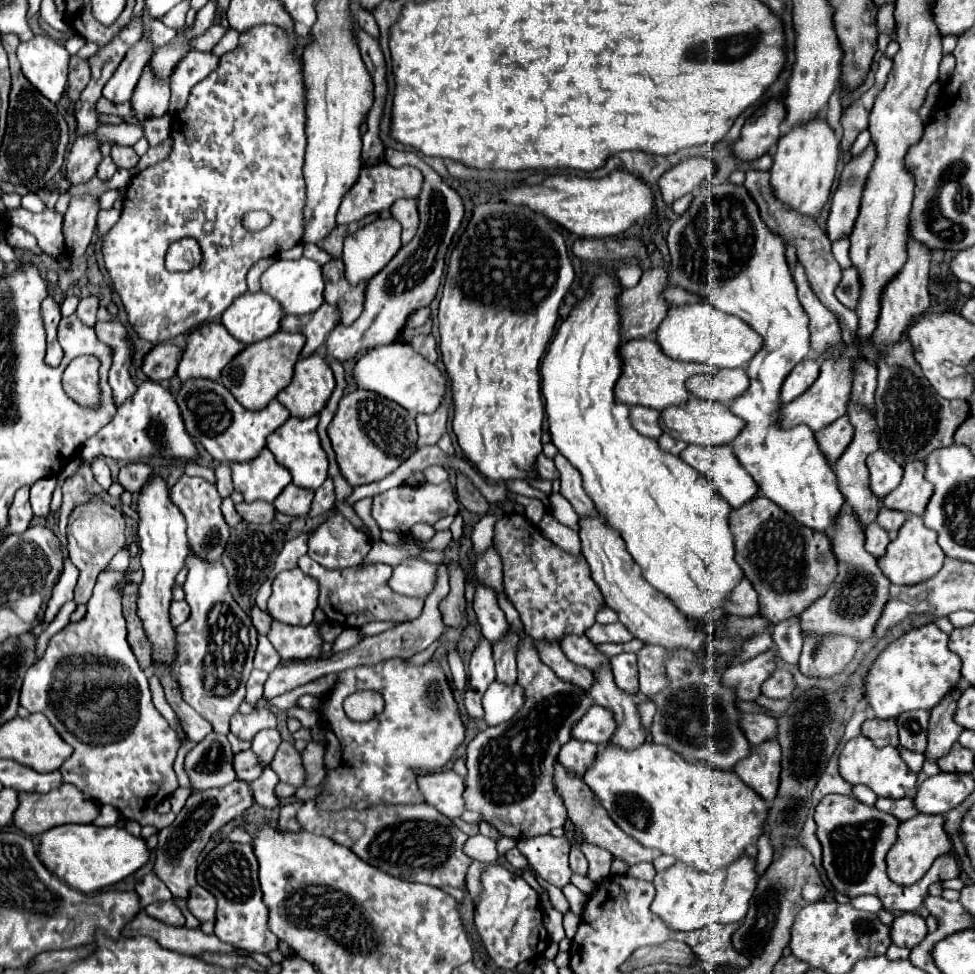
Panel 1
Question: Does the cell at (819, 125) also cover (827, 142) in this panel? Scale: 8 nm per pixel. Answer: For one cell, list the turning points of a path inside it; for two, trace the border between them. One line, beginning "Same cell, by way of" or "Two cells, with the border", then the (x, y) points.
Same cell, by way of (827, 134)

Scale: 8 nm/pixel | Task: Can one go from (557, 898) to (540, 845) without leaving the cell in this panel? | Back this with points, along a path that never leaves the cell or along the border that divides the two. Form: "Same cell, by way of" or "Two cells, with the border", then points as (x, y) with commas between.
Two cells, with the border (536, 873), (539, 874), (539, 876), (541, 876), (543, 880), (549, 882), (549, 884), (552, 884), (553, 886), (562, 889)

